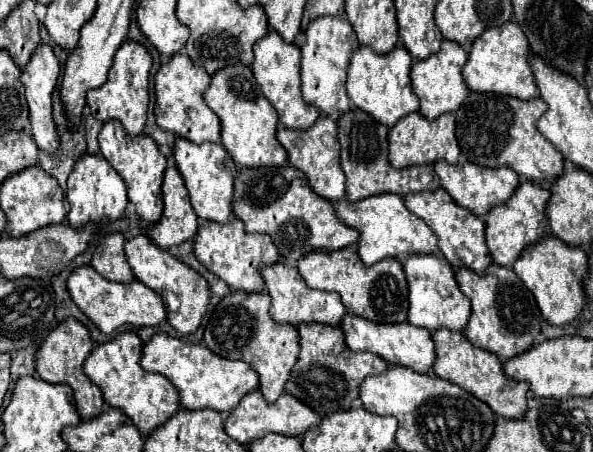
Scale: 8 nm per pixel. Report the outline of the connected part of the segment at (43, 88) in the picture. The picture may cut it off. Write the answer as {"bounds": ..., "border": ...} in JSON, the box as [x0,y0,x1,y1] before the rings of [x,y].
{"bounds":[20,43,60,153],"border":[[[40,43],[36,47],[36,51],[32,53],[30,61],[22,67],[22,75],[20,75],[20,81],[24,83],[26,87],[26,101],[28,101],[28,109],[30,109],[30,125],[32,125],[32,139],[34,143],[38,145],[38,149],[42,151],[48,151],[48,153],[54,153],[56,147],[58,147],[58,135],[56,135],[56,127],[52,123],[52,109],[50,109],[50,93],[52,89],[56,87],[56,81],[58,81],[58,75],[60,75],[60,65],[58,65],[58,59],[52,51],[50,45],[46,43]]]}

